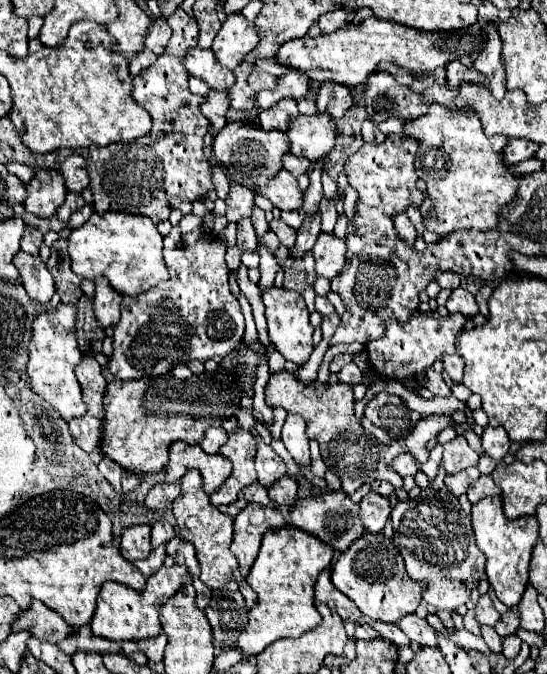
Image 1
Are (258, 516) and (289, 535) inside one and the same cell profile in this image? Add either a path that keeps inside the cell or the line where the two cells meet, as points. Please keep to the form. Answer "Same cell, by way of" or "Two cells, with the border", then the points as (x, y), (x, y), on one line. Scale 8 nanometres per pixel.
Two cells, with the border (246, 579), (258, 558), (263, 536), (269, 530), (283, 527), (286, 524)

